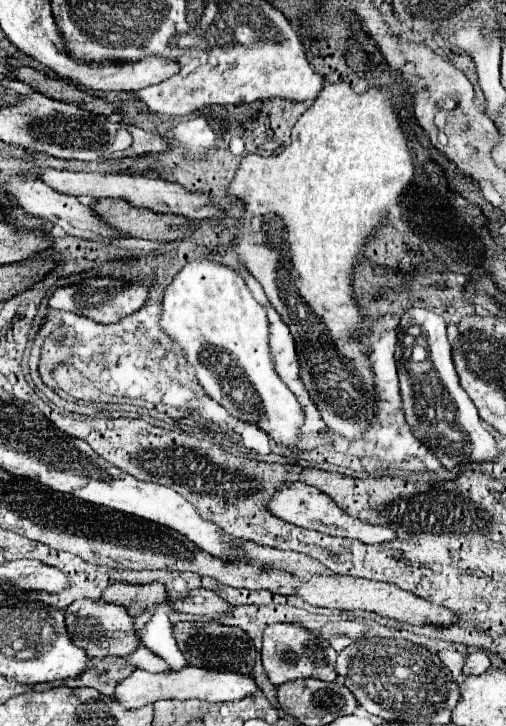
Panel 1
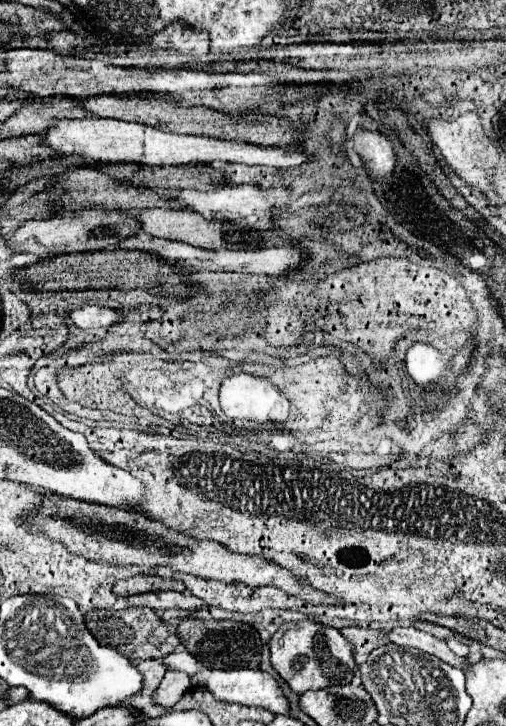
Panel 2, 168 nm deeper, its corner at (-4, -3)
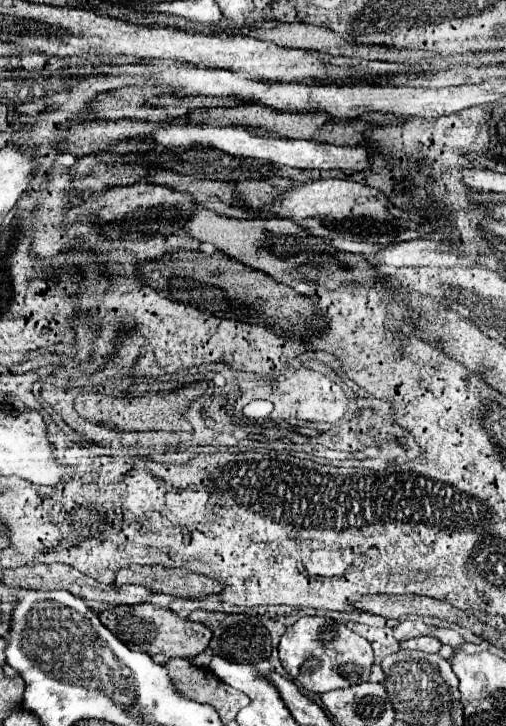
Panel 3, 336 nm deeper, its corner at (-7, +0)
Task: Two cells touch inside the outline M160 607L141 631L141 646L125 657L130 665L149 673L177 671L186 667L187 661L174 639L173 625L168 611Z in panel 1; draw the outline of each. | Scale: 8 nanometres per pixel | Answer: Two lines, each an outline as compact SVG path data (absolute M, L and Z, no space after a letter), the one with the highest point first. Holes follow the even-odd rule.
M162 606L158 608L141 631L141 646L148 647L156 655L163 657L168 663L169 670L177 671L186 667L187 661L174 639L173 625L168 620L168 611L163 609Z
M138 646L130 655L125 657L130 665L137 669L149 671L149 673L163 673L169 670L168 663L163 657L159 657L151 649L144 646Z

